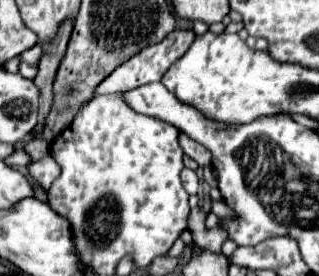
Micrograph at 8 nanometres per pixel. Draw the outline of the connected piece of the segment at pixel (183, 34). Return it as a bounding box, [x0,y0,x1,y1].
[95,30,195,94]

